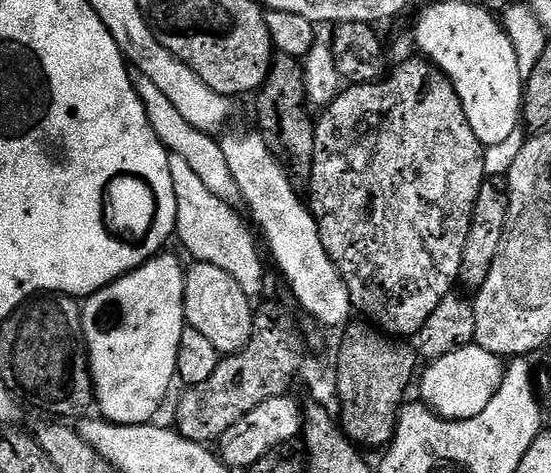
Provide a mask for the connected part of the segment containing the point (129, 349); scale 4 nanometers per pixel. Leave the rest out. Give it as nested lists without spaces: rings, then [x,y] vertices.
[[[163,251],[157,257],[151,257],[144,262],[139,269],[134,269],[130,273],[125,273],[120,279],[116,279],[110,285],[106,285],[98,293],[92,293],[85,298],[82,305],[82,334],[86,340],[86,354],[90,356],[90,374],[94,380],[94,399],[96,409],[105,420],[113,425],[144,425],[155,420],[158,408],[162,405],[162,400],[170,393],[170,384],[175,384],[178,376],[178,352],[180,351],[180,339],[187,332],[186,324],[186,304],[184,303],[184,287],[186,286],[186,269],[170,251]]]

